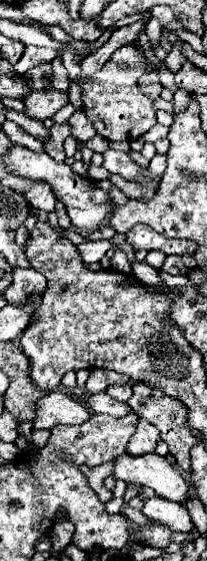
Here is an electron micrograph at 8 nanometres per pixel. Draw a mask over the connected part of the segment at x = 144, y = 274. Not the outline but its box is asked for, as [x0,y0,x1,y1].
[133,262,175,294]

